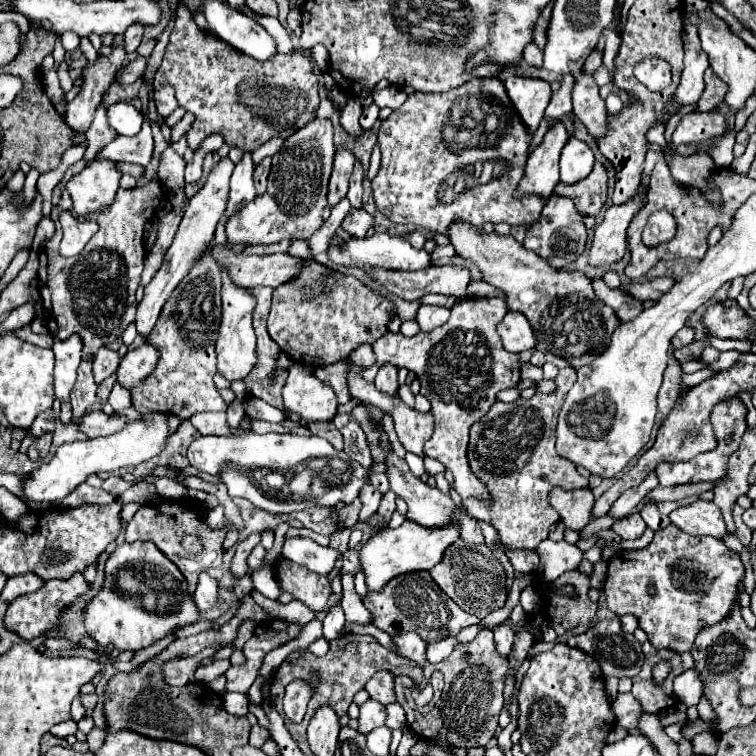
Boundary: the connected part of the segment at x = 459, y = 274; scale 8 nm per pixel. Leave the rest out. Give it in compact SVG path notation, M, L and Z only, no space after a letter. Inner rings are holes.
M455 264L431 266L429 270L417 272L397 272L385 268L367 268L365 272L373 280L377 280L387 292L405 300L419 300L425 294L457 296L457 292L463 292L471 282L469 270Z

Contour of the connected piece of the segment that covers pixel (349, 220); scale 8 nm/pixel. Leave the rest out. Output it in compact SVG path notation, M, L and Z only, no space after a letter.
M351 208L351 212L341 222L341 228L349 232L353 238L363 238L371 230L371 224L373 224L373 218L365 210Z

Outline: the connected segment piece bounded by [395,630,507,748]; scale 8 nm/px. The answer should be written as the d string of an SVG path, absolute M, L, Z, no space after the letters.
M481 630L473 642L467 642L461 648L457 646L447 660L425 666L425 674L433 674L435 670L443 674L445 686L439 702L433 706L429 714L419 714L407 706L407 700L403 696L403 684L409 678L401 678L401 676L395 678L397 702L405 708L409 728L419 738L433 738L437 734L437 736L445 736L451 742L451 734L453 734L453 744L461 748L485 746L497 732L497 718L505 702L503 682L507 672L507 658L497 654L497 648L493 644L493 632Z

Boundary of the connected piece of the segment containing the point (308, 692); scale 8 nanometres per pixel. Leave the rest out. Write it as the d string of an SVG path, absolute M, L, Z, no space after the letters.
M293 680L285 692L285 714L291 722L301 722L307 710L307 702L313 696L313 686L303 680Z

